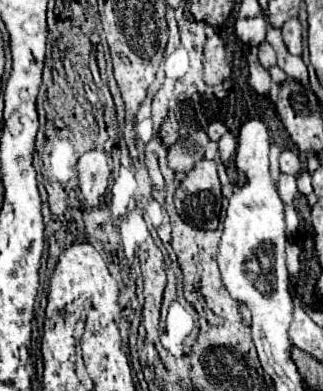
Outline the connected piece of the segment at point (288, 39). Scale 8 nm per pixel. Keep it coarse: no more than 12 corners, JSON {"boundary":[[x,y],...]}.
{"boundary":[[285,21],[281,33],[289,53],[301,55],[301,25]]}

